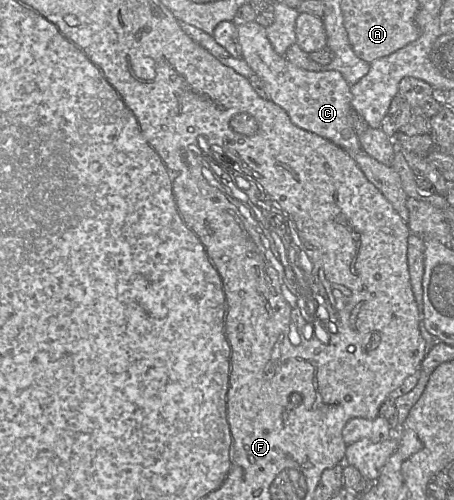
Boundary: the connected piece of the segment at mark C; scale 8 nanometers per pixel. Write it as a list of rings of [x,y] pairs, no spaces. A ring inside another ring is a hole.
[[[256,21],[236,23],[236,27],[242,58],[263,81],[270,100],[288,114],[291,122],[331,141],[347,153],[359,152],[362,147],[349,118],[351,89],[342,74],[335,70],[308,71],[293,65],[285,56],[275,52],[266,28]]]

